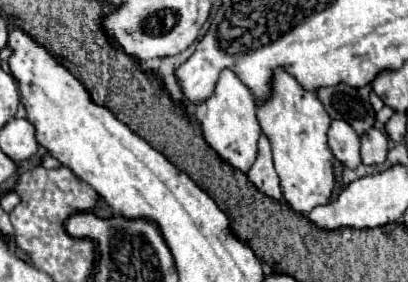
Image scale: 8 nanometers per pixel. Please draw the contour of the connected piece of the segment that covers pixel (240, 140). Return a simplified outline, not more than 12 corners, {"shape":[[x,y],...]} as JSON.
{"shape":[[222,70],[200,122],[206,144],[248,172],[262,134],[252,92]]}

